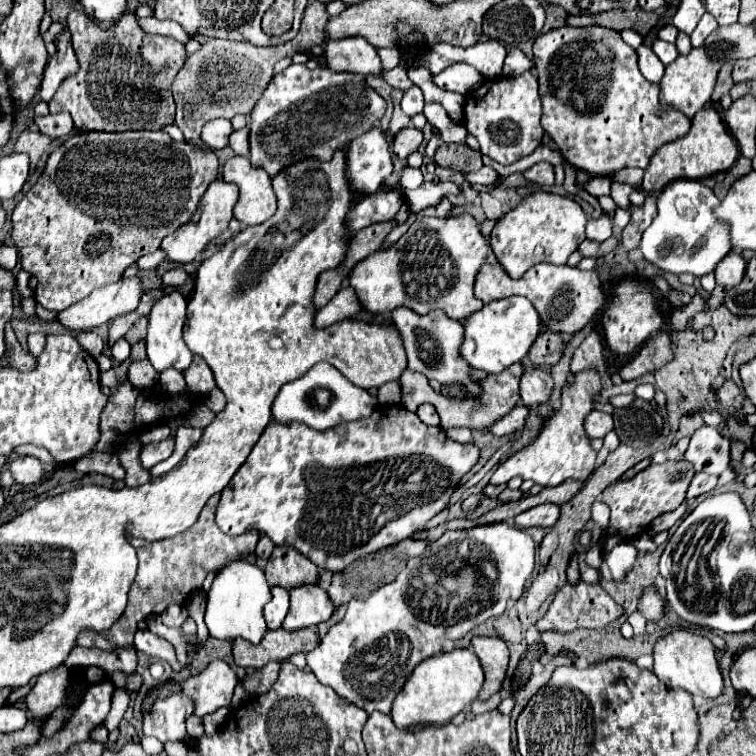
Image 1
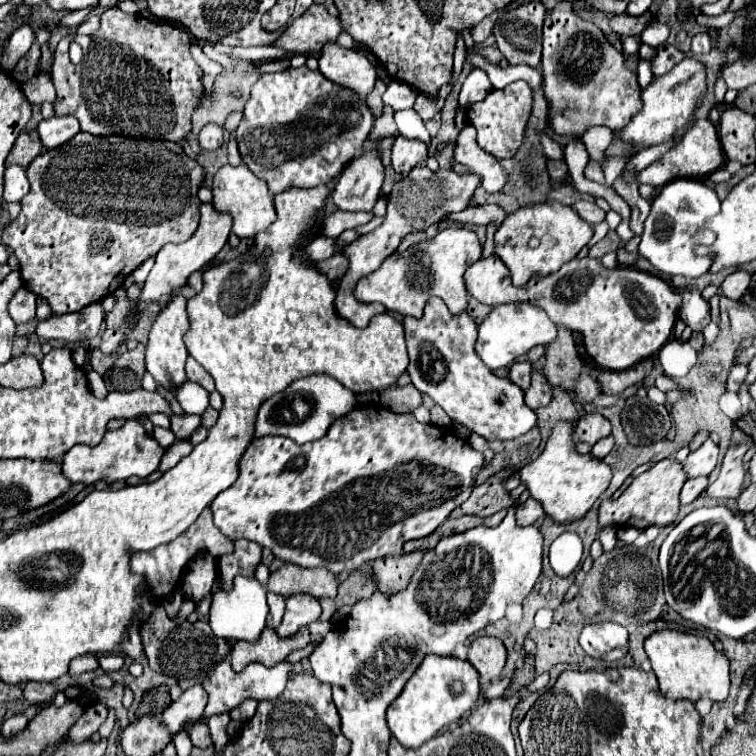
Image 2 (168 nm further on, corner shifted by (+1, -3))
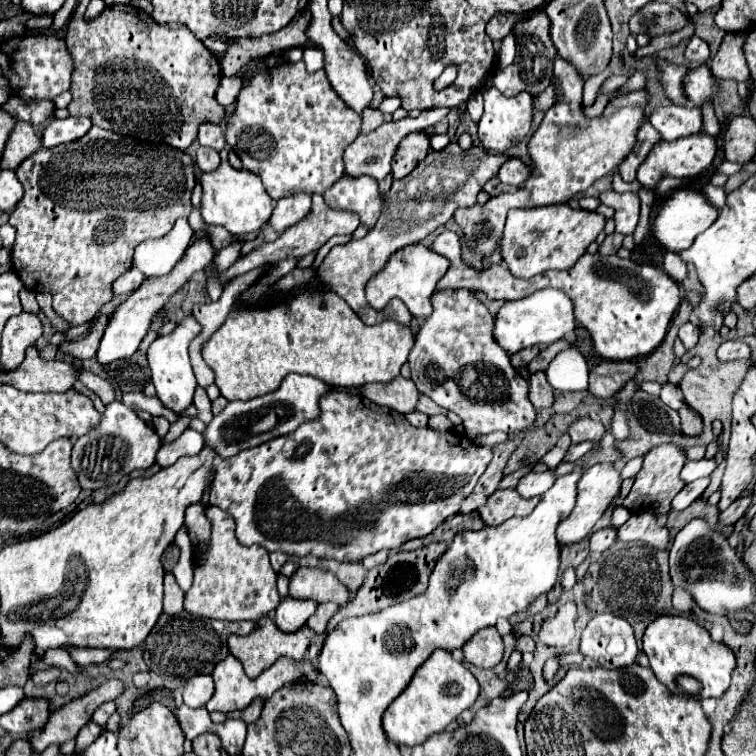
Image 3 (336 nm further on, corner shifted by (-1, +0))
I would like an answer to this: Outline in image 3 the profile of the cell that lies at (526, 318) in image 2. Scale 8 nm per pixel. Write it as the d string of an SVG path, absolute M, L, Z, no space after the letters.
M554 288L538 290L522 300L506 302L494 320L494 340L504 348L504 352L514 354L528 346L540 346L540 344L552 344L556 340L562 340L564 336L572 336L576 328L574 314L572 314L572 302L570 298Z

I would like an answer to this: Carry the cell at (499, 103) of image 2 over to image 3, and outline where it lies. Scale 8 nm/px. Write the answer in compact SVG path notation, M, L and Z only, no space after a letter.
M492 88L484 94L484 114L478 124L478 138L486 150L506 152L528 134L530 122L532 122L532 96L528 92L520 92L508 98L502 96L496 88Z

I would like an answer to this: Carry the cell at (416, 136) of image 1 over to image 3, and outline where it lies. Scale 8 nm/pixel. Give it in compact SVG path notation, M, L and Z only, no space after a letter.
M424 132L408 134L396 148L392 176L394 178L408 176L416 168L416 164L426 158L428 148L430 148L430 142L428 142L428 136Z

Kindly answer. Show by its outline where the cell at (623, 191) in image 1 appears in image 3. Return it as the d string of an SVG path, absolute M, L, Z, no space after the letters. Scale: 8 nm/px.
M666 106L650 114L650 124L660 132L662 140L672 142L702 130L702 114L698 108Z

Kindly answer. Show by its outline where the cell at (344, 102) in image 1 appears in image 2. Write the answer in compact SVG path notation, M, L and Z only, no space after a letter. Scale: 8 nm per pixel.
M302 65L288 67L280 73L266 73L254 83L250 99L244 107L244 117L236 127L236 143L248 169L266 179L270 191L278 195L292 187L308 189L336 179L350 161L362 155L362 147L372 125L374 115L360 95L330 83L320 71L310 71L306 65Z

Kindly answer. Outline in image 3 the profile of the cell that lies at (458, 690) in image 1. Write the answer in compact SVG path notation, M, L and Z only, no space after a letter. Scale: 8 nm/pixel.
M434 650L432 656L416 670L408 688L384 712L382 726L392 742L418 746L424 744L424 740L434 732L442 732L466 708L470 708L476 702L476 698L478 698L478 680L464 666L464 662L454 660L450 652Z

